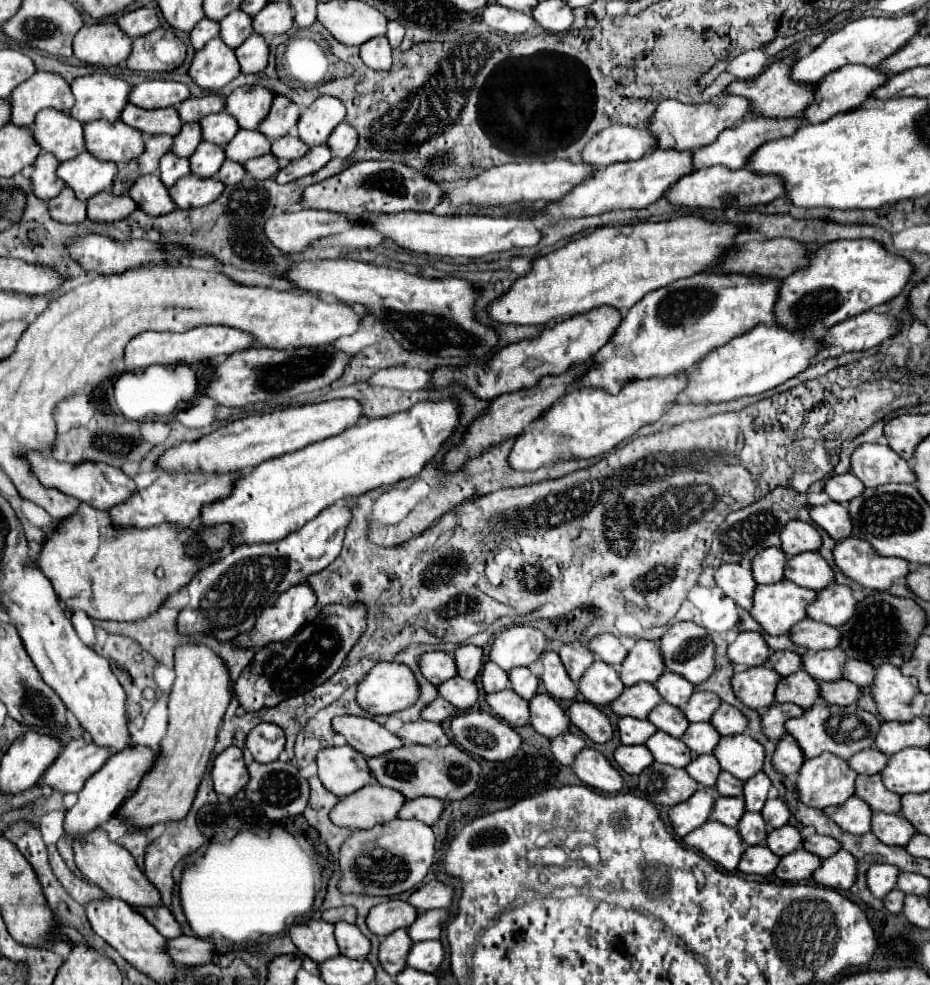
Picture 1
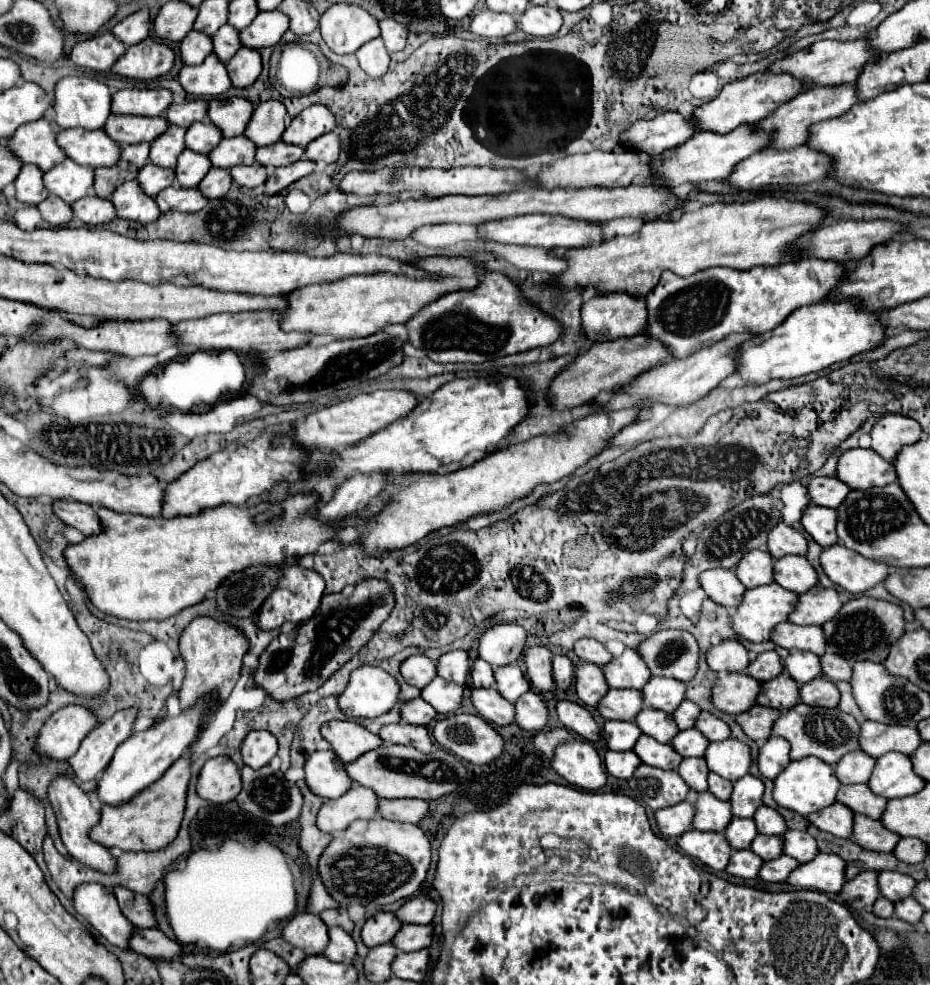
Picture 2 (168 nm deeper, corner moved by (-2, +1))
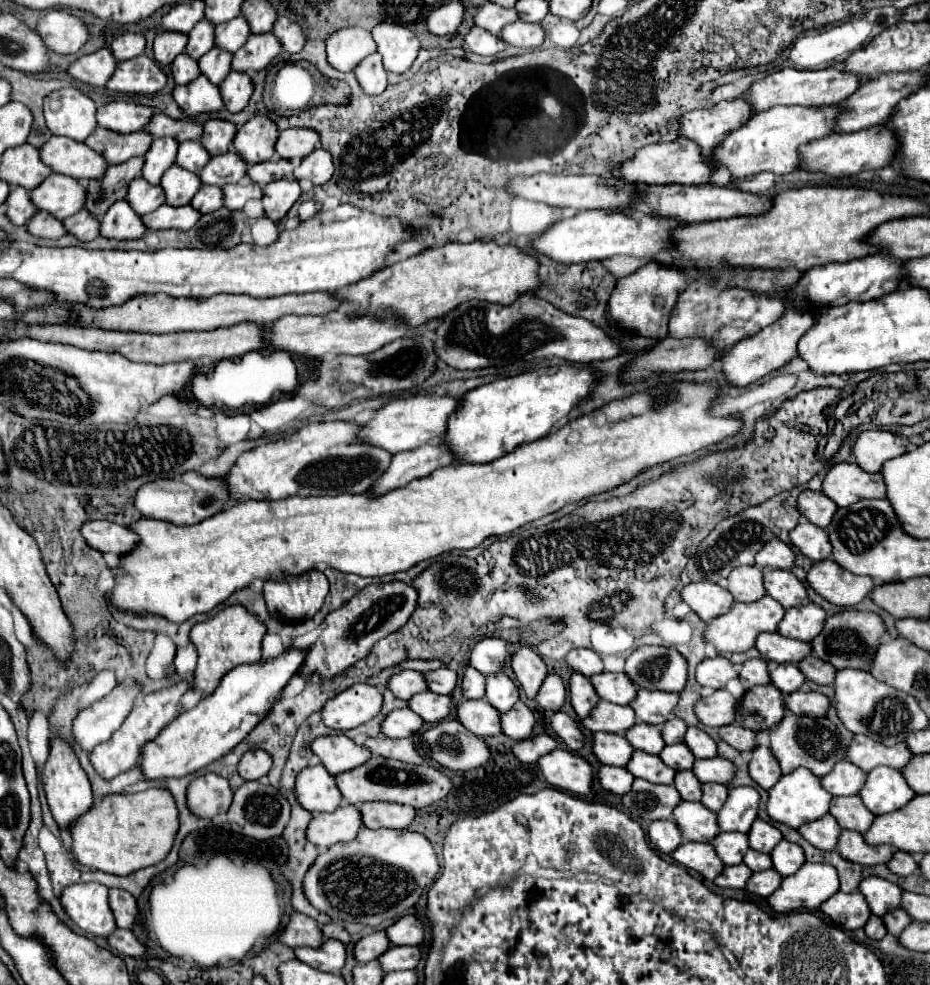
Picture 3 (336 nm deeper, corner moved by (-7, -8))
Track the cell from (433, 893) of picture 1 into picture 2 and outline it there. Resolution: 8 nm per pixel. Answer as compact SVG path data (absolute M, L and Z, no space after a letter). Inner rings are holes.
M418 895L406 901L394 915L400 923L406 925L428 925L434 913L436 913L436 903L424 895Z

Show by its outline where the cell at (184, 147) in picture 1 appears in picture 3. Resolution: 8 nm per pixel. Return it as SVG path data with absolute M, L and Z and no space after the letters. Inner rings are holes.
M155 138L149 152L145 154L145 166L143 166L143 178L149 184L159 184L165 170L169 170L175 164L179 142L175 138Z

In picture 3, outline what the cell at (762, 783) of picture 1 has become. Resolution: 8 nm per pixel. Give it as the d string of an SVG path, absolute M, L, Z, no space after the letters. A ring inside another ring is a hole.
M737 786L717 814L723 832L747 832L757 818L759 792L751 786Z

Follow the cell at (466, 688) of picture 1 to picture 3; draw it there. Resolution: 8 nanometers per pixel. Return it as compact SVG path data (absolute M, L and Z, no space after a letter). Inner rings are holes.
M421 692L409 700L409 708L413 708L429 724L443 722L449 716L451 706L453 706L451 696L441 696L431 692Z

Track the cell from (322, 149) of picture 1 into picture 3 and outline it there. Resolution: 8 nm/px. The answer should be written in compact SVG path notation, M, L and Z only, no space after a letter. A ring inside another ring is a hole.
M281 178L281 182L269 182L263 188L265 214L273 222L279 222L299 196L301 196L301 186L299 180L295 178Z

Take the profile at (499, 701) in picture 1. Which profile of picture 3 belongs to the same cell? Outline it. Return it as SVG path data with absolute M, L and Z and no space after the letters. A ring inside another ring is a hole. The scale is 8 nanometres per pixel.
M463 700L457 706L457 716L477 736L501 734L501 712L487 700Z

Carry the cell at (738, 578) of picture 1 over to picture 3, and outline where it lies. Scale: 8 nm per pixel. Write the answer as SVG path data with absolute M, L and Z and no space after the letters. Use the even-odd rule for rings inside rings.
M695 582L695 584L687 584L681 590L681 598L683 602L687 602L699 616L701 620L709 622L725 612L731 610L731 606L735 604L733 594L729 594L727 588L713 584L713 582Z

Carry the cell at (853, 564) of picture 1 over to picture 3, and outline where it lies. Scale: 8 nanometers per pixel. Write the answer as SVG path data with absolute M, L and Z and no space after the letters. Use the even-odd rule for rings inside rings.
M821 560L813 564L807 574L809 584L823 598L837 606L855 606L871 596L875 582L869 576L857 576L841 566L835 560Z

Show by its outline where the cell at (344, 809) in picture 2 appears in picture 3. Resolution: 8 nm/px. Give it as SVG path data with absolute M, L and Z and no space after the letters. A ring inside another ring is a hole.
M347 804L329 814L315 814L307 828L307 840L319 848L329 848L337 842L353 840L363 826L357 806Z

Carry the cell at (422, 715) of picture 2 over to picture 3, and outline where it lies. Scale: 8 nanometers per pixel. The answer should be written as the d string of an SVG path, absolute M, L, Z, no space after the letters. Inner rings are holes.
M403 708L403 710L391 712L385 718L385 722L381 724L381 734L389 738L409 738L417 734L423 728L423 724L425 722L417 718L417 714L411 708Z

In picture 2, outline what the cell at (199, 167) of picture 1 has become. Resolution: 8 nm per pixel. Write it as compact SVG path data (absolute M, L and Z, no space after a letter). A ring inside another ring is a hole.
M186 149L178 157L174 173L178 185L188 189L188 187L196 187L202 181L202 177L208 173L208 169L210 169L210 161L206 155L192 153L190 149Z

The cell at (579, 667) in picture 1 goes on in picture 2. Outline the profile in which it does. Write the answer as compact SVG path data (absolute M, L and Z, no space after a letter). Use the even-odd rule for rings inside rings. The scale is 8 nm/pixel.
M566 655L552 657L552 677L556 689L566 689L574 679L574 665Z

